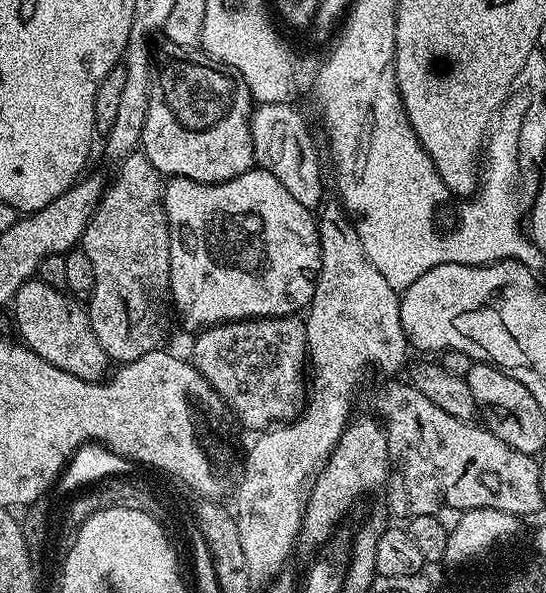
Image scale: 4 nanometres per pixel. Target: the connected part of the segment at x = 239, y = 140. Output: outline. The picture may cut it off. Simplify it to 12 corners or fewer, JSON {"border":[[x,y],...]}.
{"border":[[202,49],[153,50],[141,153],[160,175],[255,166],[250,88]]}

